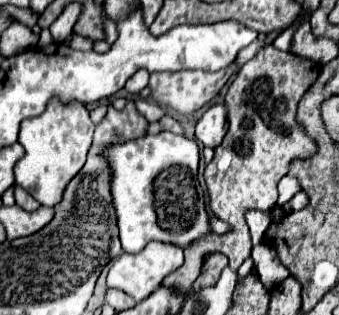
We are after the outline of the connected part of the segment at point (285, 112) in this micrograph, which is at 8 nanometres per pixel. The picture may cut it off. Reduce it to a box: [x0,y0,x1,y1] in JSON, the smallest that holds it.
[162,44,320,296]

